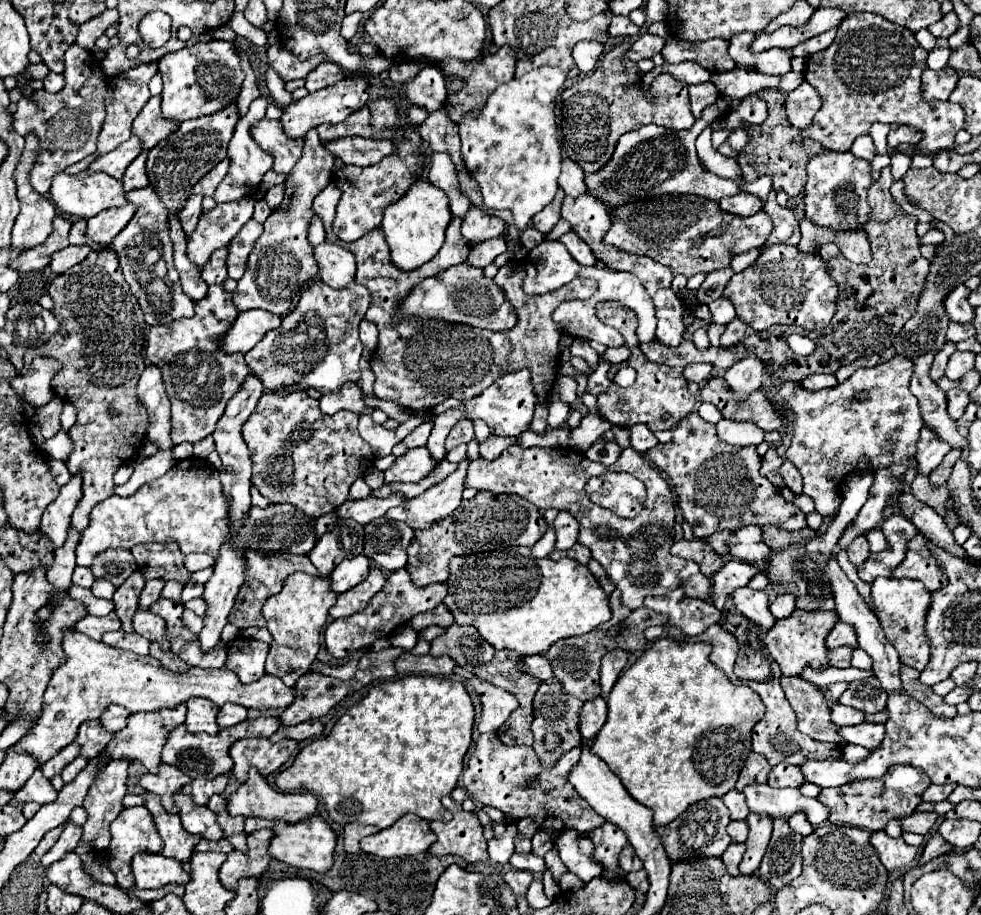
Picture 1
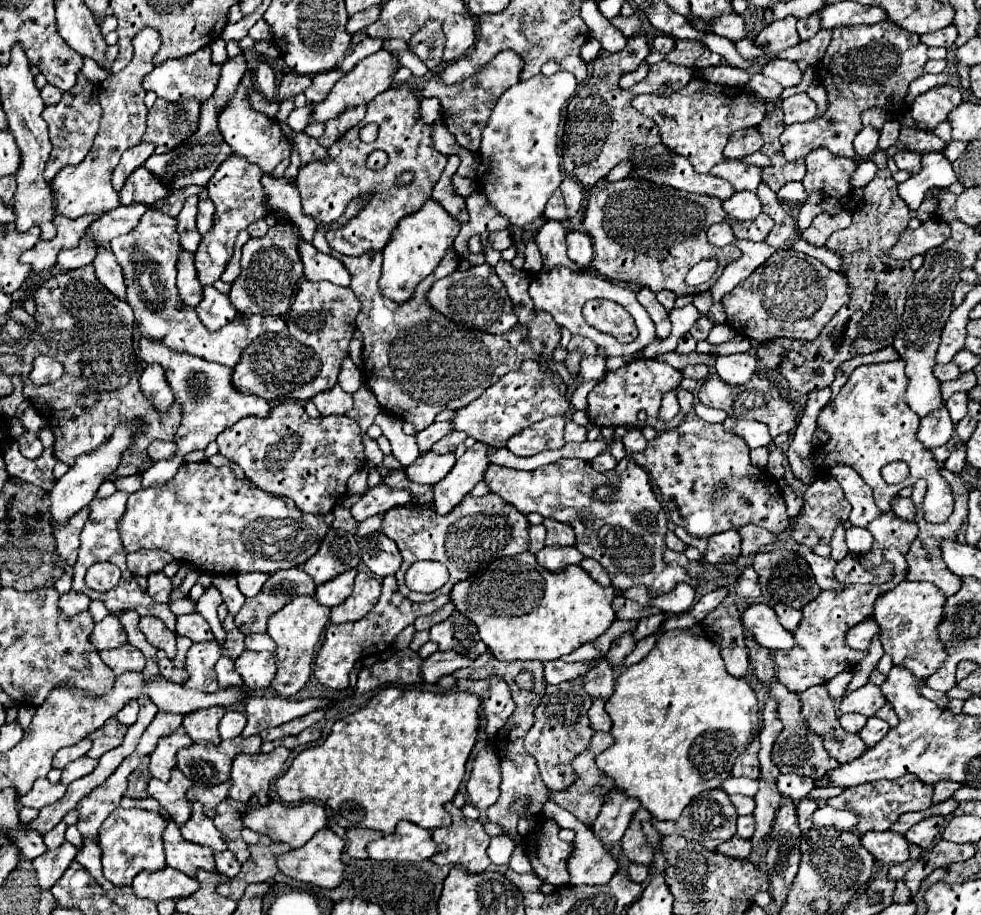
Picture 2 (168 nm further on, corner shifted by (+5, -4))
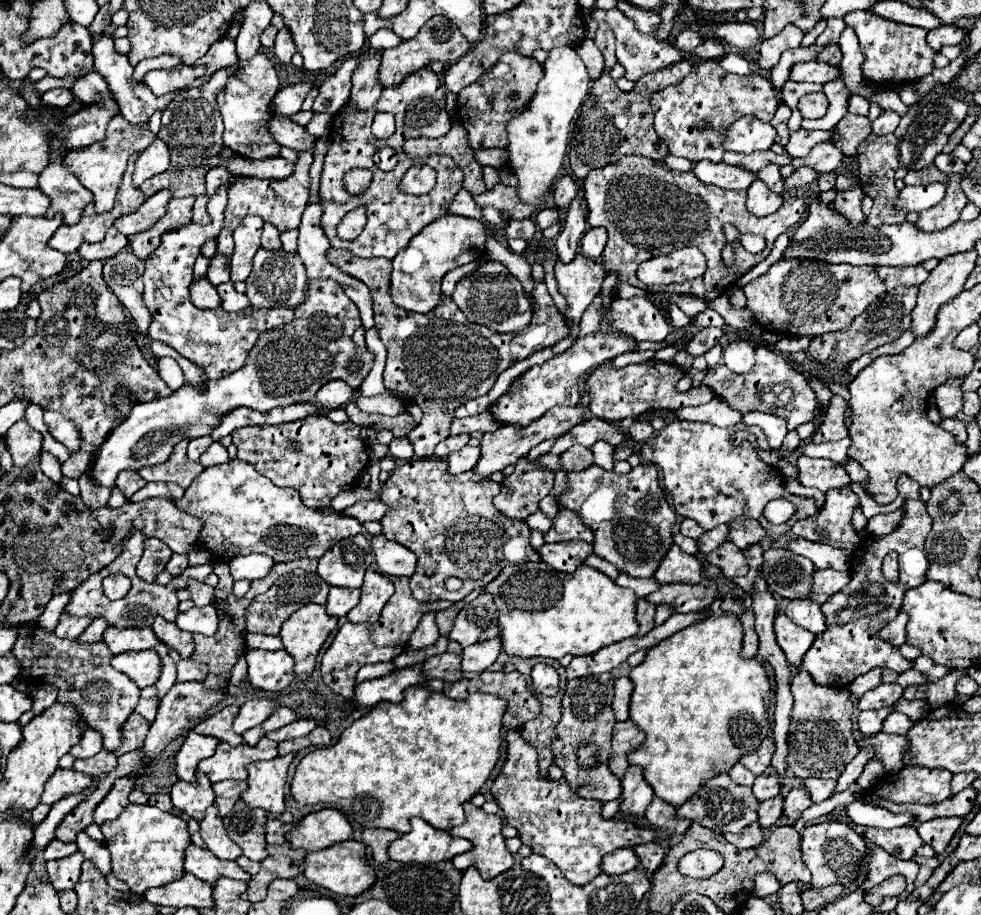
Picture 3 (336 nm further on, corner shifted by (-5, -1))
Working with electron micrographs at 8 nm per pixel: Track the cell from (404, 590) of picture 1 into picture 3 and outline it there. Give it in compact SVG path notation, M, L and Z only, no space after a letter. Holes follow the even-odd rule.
M394 577L394 595L388 599L388 603L382 609L382 615L378 623L344 623L332 645L326 649L322 657L322 681L336 693L340 693L344 699L352 699L354 695L354 683L356 683L356 673L360 667L366 663L378 663L378 661L390 661L396 655L400 655L408 643L410 633L416 629L418 621L422 615L434 611L434 609L448 609L452 603L450 601L436 601L436 603L420 603L412 597L408 577Z

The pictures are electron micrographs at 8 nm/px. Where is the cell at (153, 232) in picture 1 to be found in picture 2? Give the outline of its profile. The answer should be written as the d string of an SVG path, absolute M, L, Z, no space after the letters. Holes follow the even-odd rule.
M148 212L142 216L138 228L126 236L118 236L110 242L110 248L124 270L128 286L128 304L134 310L140 334L148 340L162 342L174 352L184 352L198 356L208 362L218 362L222 366L234 368L240 360L242 350L264 332L280 332L284 328L284 318L280 316L260 316L260 314L238 314L230 324L220 330L208 330L196 316L196 310L182 304L176 288L176 262L182 254L180 234L176 232L174 218L162 216L162 212Z

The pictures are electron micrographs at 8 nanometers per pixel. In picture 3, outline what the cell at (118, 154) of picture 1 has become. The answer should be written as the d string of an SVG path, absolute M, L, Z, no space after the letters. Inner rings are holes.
M156 139L152 145L148 145L148 149L144 149L138 155L132 181L138 187L146 179L150 179L152 175L164 173L168 167L170 167L170 151L168 151L168 145L164 141L160 141L160 139Z

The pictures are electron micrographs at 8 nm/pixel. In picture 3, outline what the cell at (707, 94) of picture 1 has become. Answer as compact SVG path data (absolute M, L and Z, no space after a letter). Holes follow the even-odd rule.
M698 61L690 75L684 77L678 85L652 93L652 111L654 111L654 129L660 139L670 147L670 153L676 157L686 157L690 161L708 159L720 163L724 149L724 133L732 121L738 121L744 115L754 115L760 121L772 121L778 109L778 97L774 85L758 73L752 75L734 75L720 67L718 61ZM704 121L704 127L698 123Z

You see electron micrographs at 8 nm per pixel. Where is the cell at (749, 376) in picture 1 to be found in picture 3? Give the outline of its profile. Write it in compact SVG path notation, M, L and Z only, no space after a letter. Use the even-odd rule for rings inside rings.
M736 339L732 343L728 343L728 347L724 349L722 355L722 363L728 365L728 369L732 369L738 375L750 373L754 361L754 345L748 339Z

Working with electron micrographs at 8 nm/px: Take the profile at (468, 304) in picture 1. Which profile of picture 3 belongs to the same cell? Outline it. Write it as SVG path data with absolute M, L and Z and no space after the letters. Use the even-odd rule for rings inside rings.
M486 261L472 275L460 279L452 293L452 299L468 317L468 321L486 325L492 331L514 333L524 329L532 319L532 303L526 297L524 287L502 263L496 261Z

